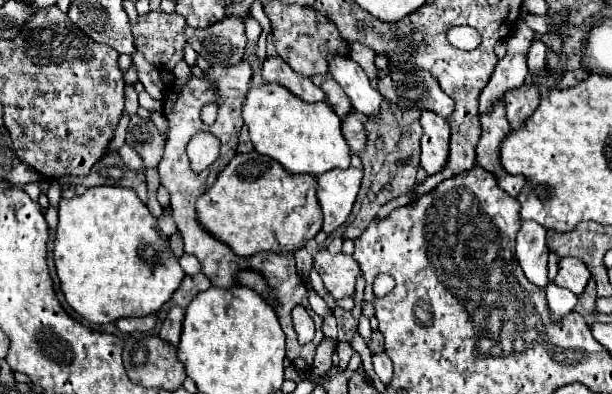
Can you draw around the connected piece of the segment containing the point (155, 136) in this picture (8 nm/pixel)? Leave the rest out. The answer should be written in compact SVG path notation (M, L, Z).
M139 114L131 116L125 142L143 158L145 168L157 168L163 158L165 138L151 120L143 120Z

